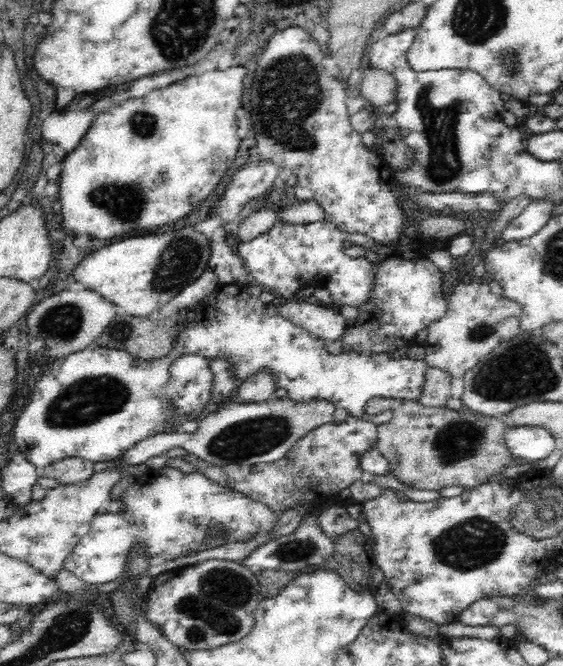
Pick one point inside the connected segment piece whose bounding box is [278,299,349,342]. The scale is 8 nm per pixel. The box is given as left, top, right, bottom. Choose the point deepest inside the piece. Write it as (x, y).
(328, 324)

